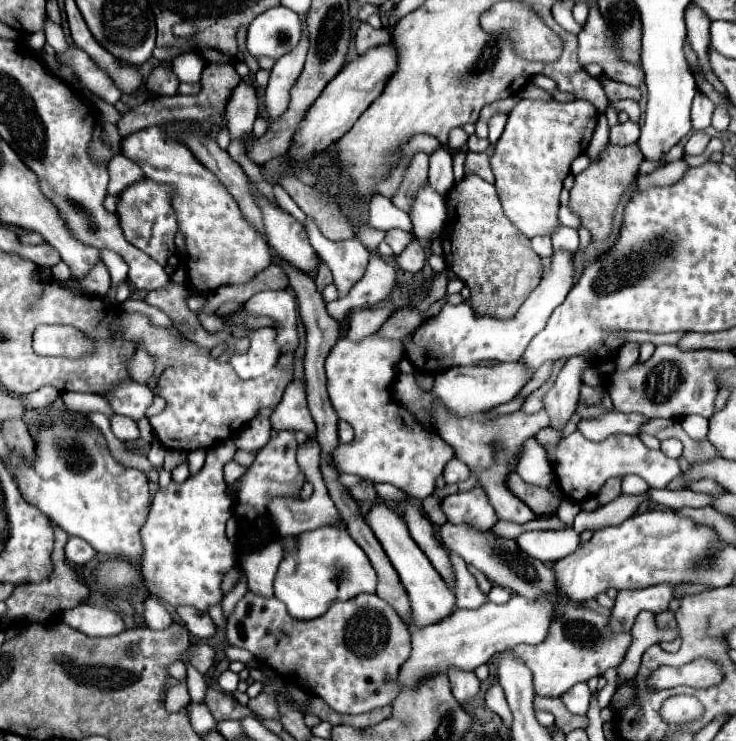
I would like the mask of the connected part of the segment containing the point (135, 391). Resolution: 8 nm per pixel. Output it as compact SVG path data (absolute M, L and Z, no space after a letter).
M130 380L130 382L120 384L106 398L116 414L128 416L132 420L140 420L146 416L146 410L152 406L154 392L146 384L138 384Z

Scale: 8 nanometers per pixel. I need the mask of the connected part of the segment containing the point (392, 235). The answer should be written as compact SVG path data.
M388 230L384 238L384 242L394 250L394 254L400 254L410 240L412 240L412 234L404 230Z

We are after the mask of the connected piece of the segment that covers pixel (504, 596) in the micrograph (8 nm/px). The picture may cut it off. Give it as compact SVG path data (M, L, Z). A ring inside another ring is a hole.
M494 586L488 594L488 600L496 602L496 604L504 604L506 600L510 600L510 590L504 590L502 586Z

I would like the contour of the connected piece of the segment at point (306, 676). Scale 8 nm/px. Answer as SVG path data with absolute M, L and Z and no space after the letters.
M246 592L228 616L226 638L232 646L248 650L280 678L288 678L294 686L320 696L332 710L342 714L362 714L388 706L398 696L398 668L410 656L406 624L376 594L334 602L324 616L314 620L296 620L278 598Z

